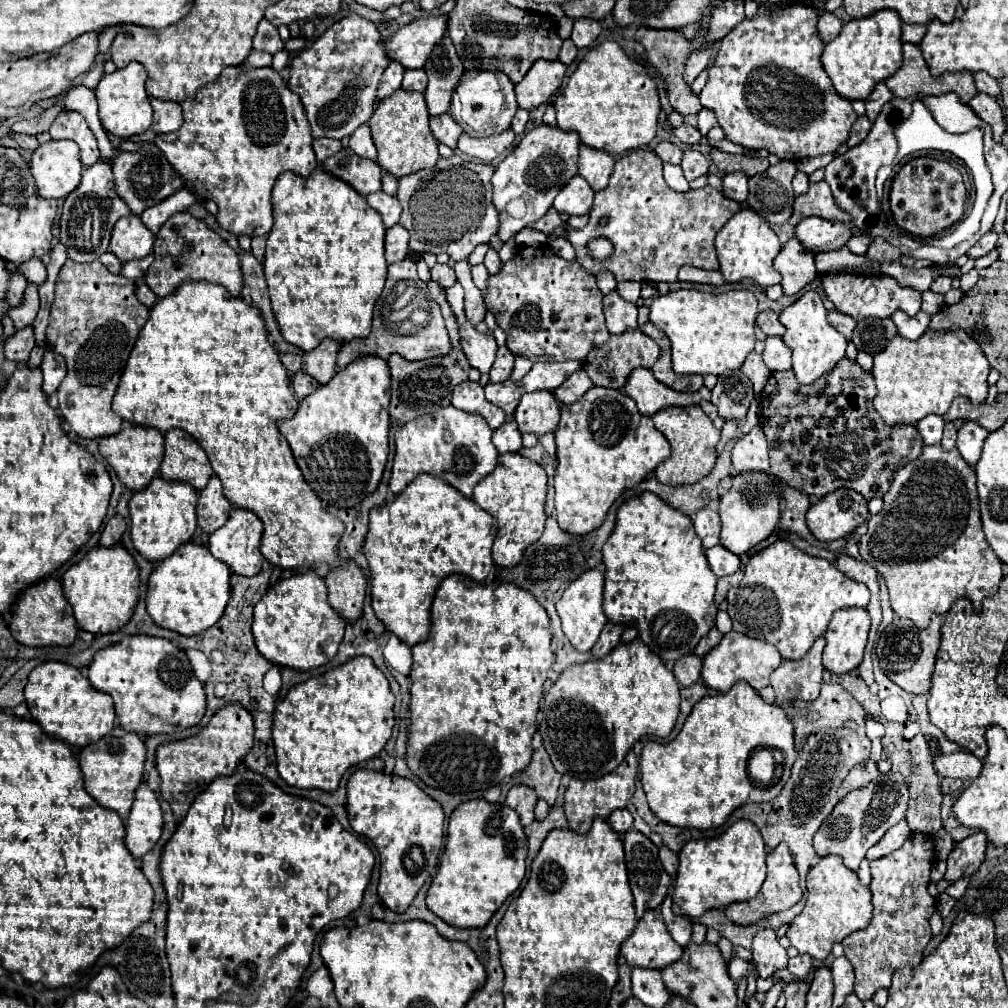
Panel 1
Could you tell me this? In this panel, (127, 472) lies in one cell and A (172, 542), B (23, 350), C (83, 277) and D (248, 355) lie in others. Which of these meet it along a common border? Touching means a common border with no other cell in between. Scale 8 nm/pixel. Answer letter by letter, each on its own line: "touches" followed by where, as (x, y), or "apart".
A: touches (146, 485)
B: apart
C: touches (113, 435)
D: touches (144, 425)

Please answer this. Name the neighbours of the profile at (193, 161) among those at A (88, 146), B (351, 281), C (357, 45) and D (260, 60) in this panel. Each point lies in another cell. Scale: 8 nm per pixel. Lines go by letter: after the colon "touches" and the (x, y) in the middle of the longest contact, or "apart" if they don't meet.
A: apart
B: touches (273, 186)
C: touches (302, 106)
D: touches (252, 69)

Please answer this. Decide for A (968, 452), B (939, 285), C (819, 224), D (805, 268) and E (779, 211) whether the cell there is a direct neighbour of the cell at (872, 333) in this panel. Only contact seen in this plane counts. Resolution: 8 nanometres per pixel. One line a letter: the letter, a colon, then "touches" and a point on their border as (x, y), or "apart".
A: apart
B: apart
C: apart
D: apart
E: apart

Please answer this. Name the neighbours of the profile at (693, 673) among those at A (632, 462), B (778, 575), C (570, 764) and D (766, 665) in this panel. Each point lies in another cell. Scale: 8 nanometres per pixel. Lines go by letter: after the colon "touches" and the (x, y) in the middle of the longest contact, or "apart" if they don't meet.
A: apart
B: apart
C: touches (675, 677)
D: touches (700, 669)

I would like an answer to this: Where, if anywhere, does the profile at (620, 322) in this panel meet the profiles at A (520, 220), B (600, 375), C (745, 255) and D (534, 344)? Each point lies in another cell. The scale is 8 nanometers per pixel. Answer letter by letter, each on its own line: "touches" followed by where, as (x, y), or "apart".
A: apart
B: touches (625, 332)
C: apart
D: touches (604, 316)

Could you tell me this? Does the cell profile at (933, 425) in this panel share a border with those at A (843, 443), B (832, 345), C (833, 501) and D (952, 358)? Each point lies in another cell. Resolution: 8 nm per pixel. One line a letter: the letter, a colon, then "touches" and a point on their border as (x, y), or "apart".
A: touches (919, 434)
B: apart
C: apart
D: touches (928, 415)

